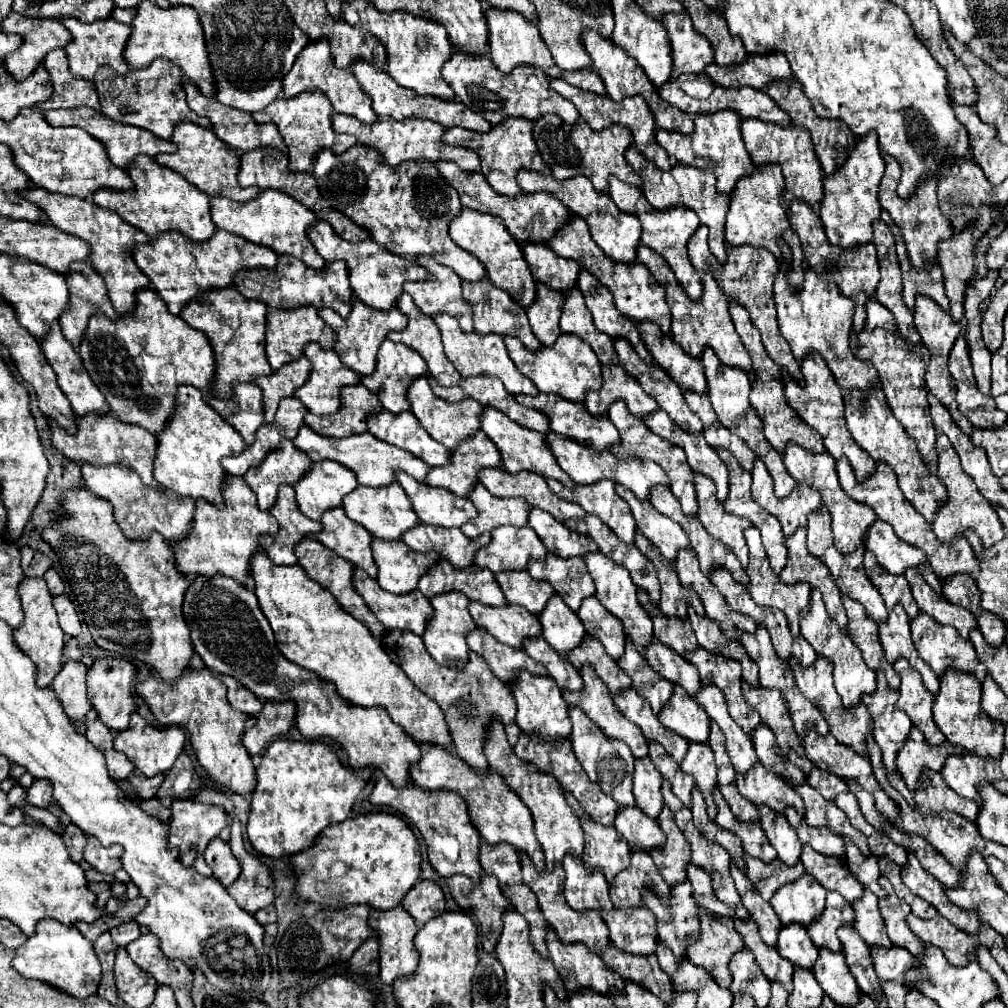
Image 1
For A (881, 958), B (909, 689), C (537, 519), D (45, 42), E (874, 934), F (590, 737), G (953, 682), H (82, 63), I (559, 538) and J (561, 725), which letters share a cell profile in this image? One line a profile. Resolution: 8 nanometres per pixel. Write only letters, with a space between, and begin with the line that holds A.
A
B
C I
D
E
F
G
H
J

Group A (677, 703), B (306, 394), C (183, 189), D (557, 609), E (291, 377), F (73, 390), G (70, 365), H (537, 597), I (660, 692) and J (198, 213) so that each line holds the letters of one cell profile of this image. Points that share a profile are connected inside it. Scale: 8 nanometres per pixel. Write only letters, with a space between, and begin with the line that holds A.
A
B
C J
D
E
F G
H
I

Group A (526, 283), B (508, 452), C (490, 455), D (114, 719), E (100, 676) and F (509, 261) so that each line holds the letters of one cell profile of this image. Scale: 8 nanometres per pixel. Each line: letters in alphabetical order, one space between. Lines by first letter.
A F
B
C
D E

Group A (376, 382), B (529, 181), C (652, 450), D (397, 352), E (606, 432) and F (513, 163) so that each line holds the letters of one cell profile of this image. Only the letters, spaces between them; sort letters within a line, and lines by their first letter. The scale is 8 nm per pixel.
A D
B
C
E
F

